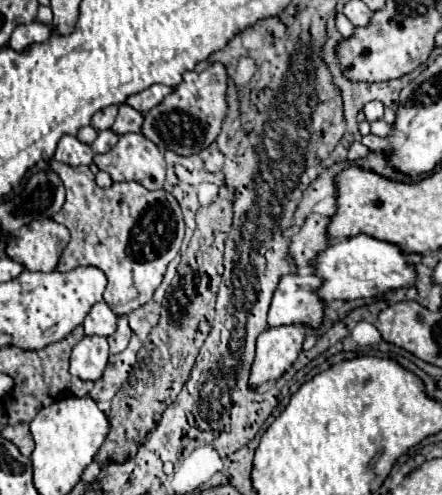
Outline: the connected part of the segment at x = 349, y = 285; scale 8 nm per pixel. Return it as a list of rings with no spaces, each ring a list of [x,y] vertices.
[[[365,233],[331,241],[327,249],[317,253],[313,269],[315,275],[323,279],[323,285],[315,293],[325,303],[335,299],[351,301],[361,297],[373,297],[391,289],[409,287],[415,281],[415,269],[403,259],[403,251],[397,245],[373,239]]]

